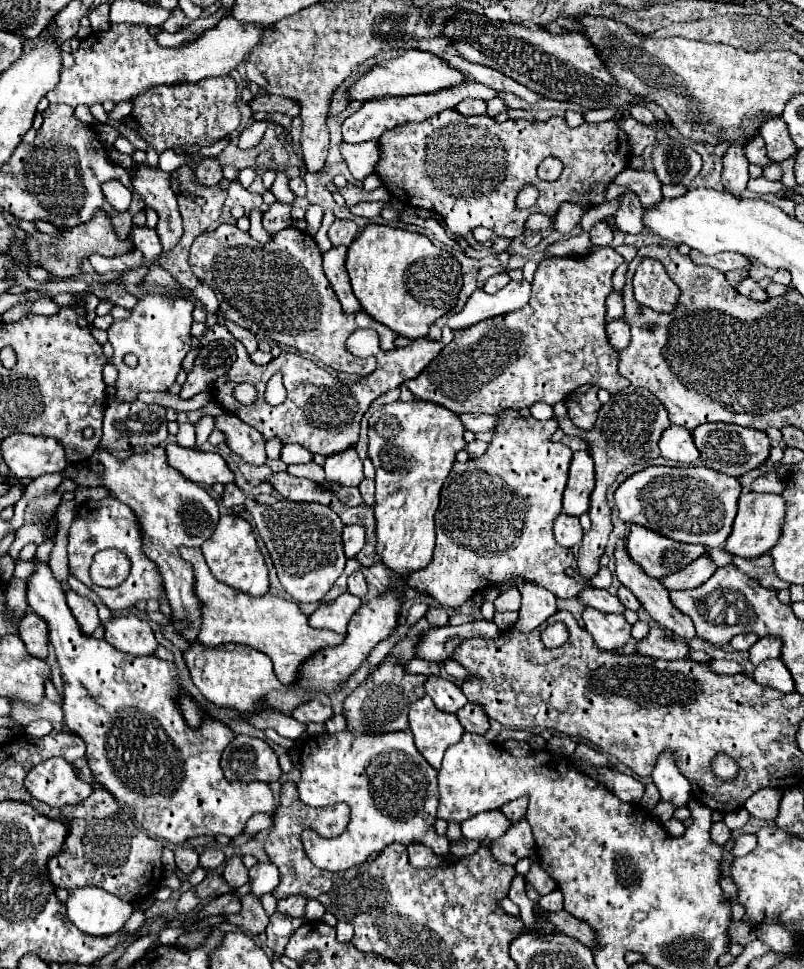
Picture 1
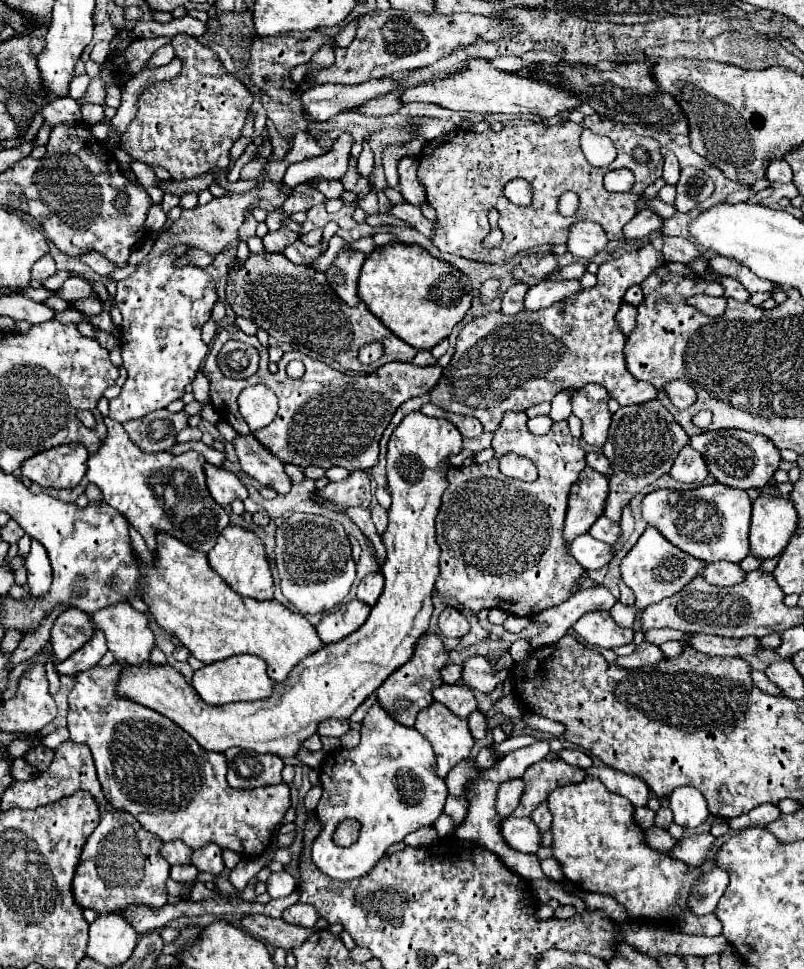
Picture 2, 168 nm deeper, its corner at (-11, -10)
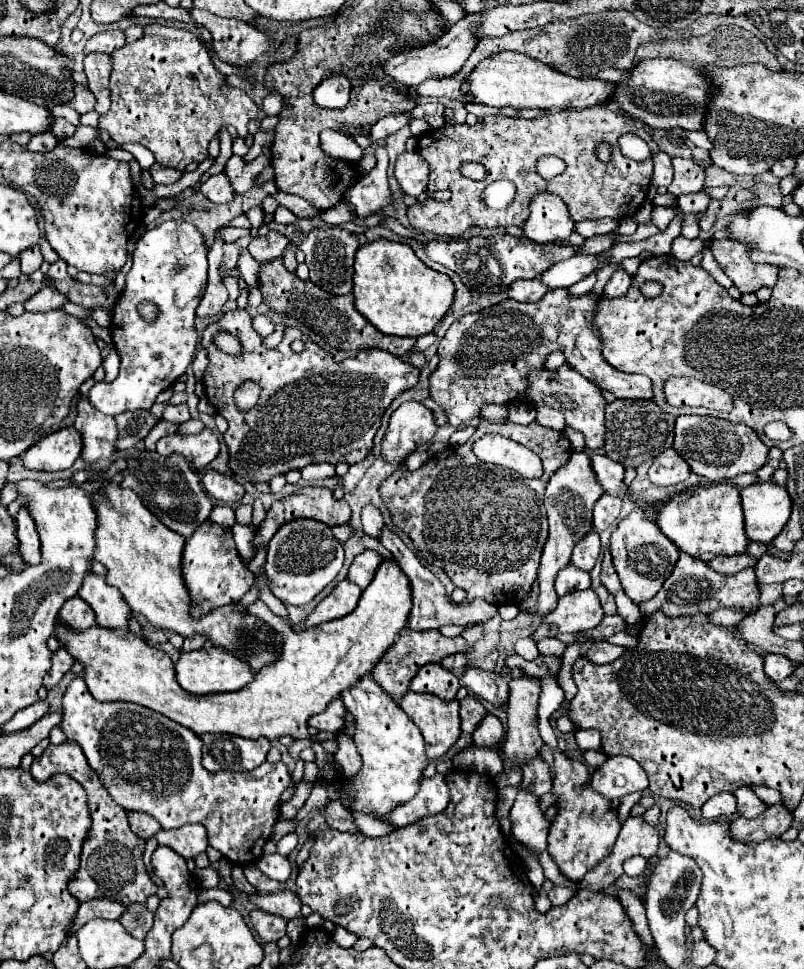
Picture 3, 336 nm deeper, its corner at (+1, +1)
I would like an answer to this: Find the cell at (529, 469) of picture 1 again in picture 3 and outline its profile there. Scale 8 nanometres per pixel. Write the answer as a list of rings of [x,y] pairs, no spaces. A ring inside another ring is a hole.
[[[481,420],[467,444],[445,448],[443,452],[431,456],[427,464],[423,464],[415,472],[405,472],[399,468],[389,478],[385,478],[383,484],[397,484],[397,516],[401,516],[403,510],[409,510],[411,514],[409,524],[403,526],[403,532],[413,540],[415,550],[419,550],[421,558],[425,558],[429,564],[443,568],[445,574],[451,578],[451,582],[467,592],[467,600],[483,598],[485,602],[497,606],[505,602],[515,604],[523,600],[525,594],[531,590],[531,584],[537,578],[539,558],[547,542],[547,512],[543,506],[545,486],[549,478],[569,460],[569,456],[571,456],[571,444],[557,430],[543,428],[537,422],[519,426],[513,422],[491,424],[487,420]],[[487,433],[510,438],[537,452],[537,456],[543,460],[543,470],[545,470],[543,476],[529,480],[517,474],[483,470],[481,460],[471,452],[471,444],[479,439],[479,436]]]

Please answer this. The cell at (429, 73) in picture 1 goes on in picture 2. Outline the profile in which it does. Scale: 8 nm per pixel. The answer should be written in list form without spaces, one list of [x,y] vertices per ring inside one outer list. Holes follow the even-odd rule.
[[[469,59],[459,71],[447,73],[447,77],[439,81],[427,81],[427,83],[419,83],[415,87],[403,89],[401,103],[411,103],[411,101],[433,103],[433,105],[441,105],[441,107],[457,109],[457,111],[533,113],[541,117],[553,117],[561,111],[571,111],[581,103],[575,95],[563,89],[551,87],[547,83],[539,83],[529,77],[519,77],[517,73],[493,69],[485,59]]]

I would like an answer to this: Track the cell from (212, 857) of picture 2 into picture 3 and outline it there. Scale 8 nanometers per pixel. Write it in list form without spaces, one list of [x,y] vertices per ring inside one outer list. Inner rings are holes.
[[[189,824],[189,826],[177,828],[177,830],[161,828],[159,834],[155,834],[155,838],[161,846],[175,850],[185,860],[195,858],[197,854],[205,852],[205,848],[207,848],[207,830],[201,824]]]

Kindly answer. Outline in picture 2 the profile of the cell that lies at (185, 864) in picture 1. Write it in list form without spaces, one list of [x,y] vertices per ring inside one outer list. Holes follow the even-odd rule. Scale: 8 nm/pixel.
[[[169,841],[169,843],[163,843],[163,847],[161,847],[161,855],[171,865],[185,865],[185,863],[189,863],[189,853],[191,853],[191,849],[185,843],[181,843],[181,841]]]

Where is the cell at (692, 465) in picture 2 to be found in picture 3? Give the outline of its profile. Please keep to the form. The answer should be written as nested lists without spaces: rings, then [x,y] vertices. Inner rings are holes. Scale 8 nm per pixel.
[[[667,448],[663,454],[659,454],[649,468],[649,480],[655,486],[681,484],[689,478],[689,474],[691,474],[691,470],[689,470],[687,462],[681,460],[681,456],[673,448]]]

